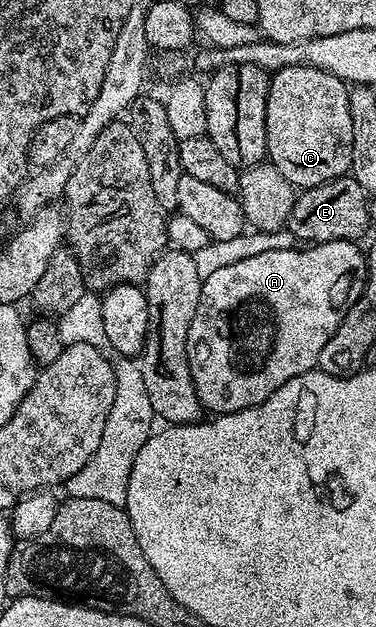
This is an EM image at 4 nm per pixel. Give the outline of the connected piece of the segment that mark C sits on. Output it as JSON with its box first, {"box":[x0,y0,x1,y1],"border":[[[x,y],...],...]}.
{"box":[265,66,353,188],"border":[[[290,66],[274,71],[270,75],[269,96],[265,104],[265,132],[267,133],[267,158],[289,180],[291,185],[296,188],[306,188],[309,186],[320,186],[334,178],[342,178],[350,171],[351,161],[353,160],[353,116],[349,116],[349,86],[337,76],[325,72],[321,68],[312,66]]]}

